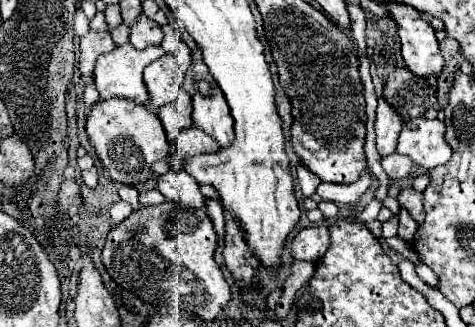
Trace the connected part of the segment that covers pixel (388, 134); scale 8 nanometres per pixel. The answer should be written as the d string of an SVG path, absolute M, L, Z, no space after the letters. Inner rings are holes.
M381 102L377 104L377 120L375 120L375 132L377 132L377 152L381 158L393 154L393 146L397 146L397 134L401 130L403 122L397 118L397 112L387 104Z

